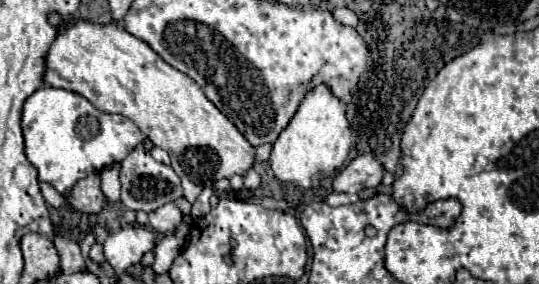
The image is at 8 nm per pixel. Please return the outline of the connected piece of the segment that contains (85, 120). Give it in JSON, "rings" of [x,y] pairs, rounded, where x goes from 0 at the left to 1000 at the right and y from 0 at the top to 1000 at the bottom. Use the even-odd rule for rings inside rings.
{"rings":[[[78,303],[45,366],[41,465],[48,493],[48,549],[71,599],[74,641],[89,641],[111,690],[126,690],[134,655],[171,606],[186,606],[223,570],[267,500],[256,444],[223,401],[197,401],[174,380],[156,338]]]}

